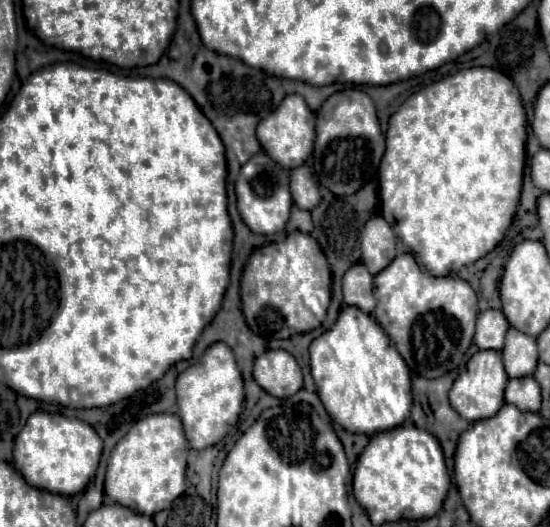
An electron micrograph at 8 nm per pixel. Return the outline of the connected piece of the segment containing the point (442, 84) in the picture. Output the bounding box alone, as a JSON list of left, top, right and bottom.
[378,68,526,276]

